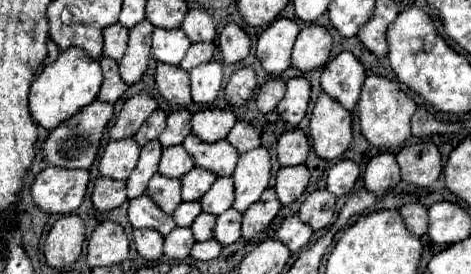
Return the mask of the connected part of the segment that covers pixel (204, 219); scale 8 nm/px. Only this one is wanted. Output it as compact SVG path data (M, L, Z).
M200 213L196 221L192 223L192 231L196 241L206 241L214 237L214 225L216 225L216 215L212 213Z

